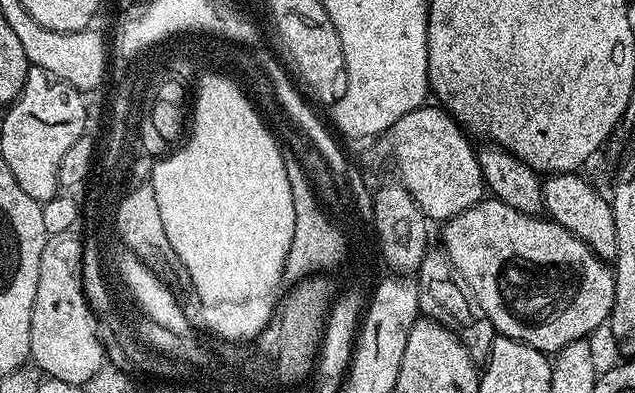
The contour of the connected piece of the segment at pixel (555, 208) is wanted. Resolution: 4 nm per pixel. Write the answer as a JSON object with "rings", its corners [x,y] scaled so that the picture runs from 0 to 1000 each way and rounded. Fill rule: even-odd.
{"rings":[[[879,438],[854,466],[857,537],[863,557],[893,583],[912,606],[943,659],[965,667],[972,659],[975,613],[969,606],[969,545],[965,522],[934,468],[926,468],[909,438]]]}

